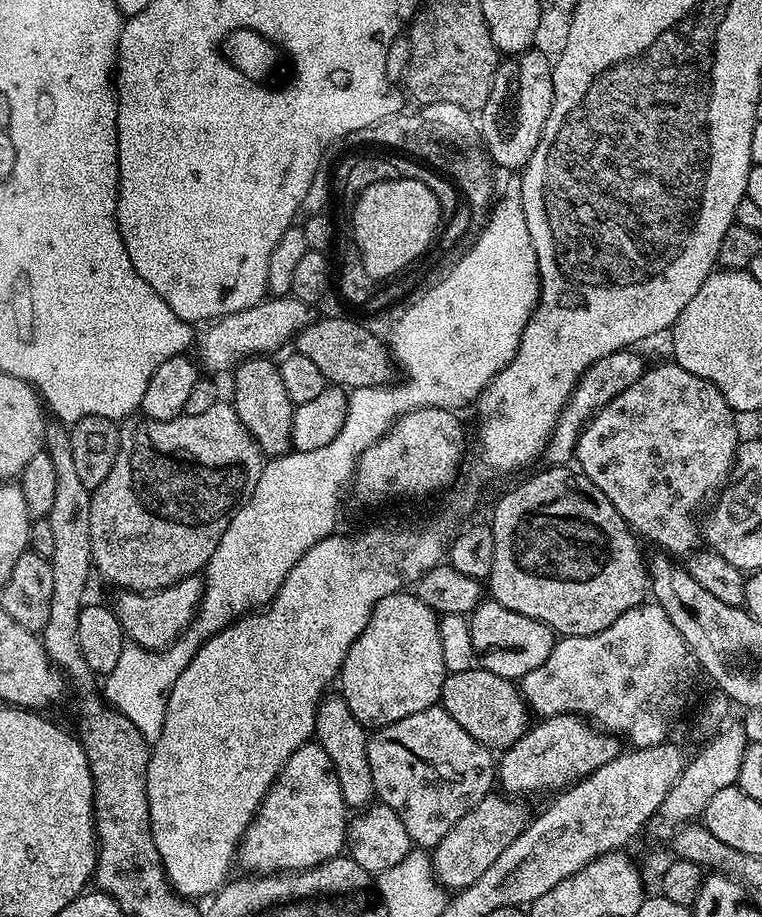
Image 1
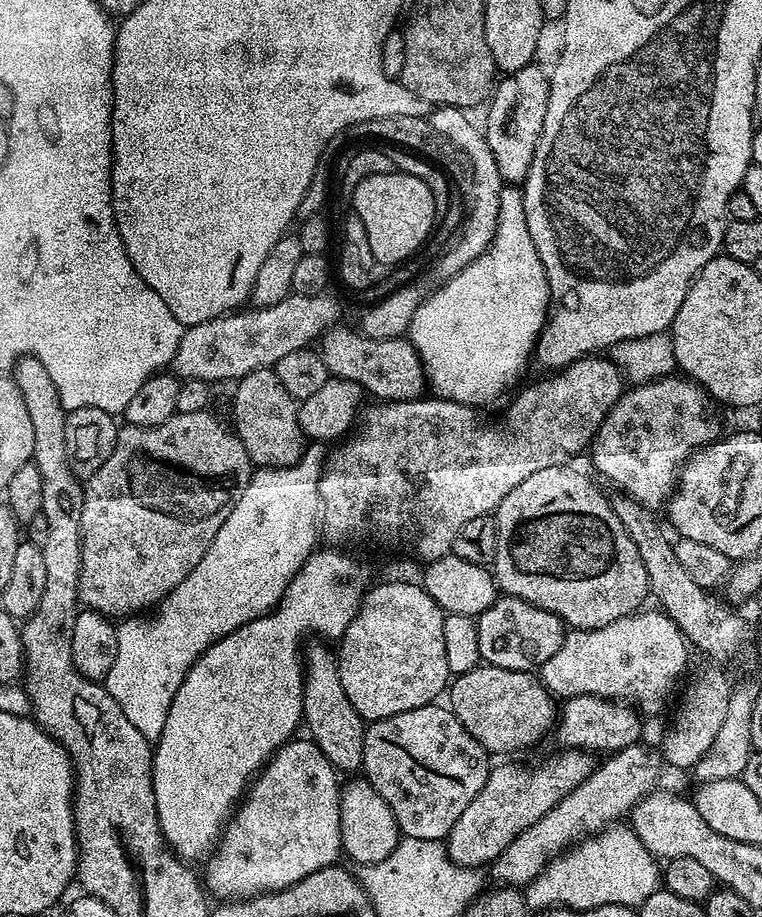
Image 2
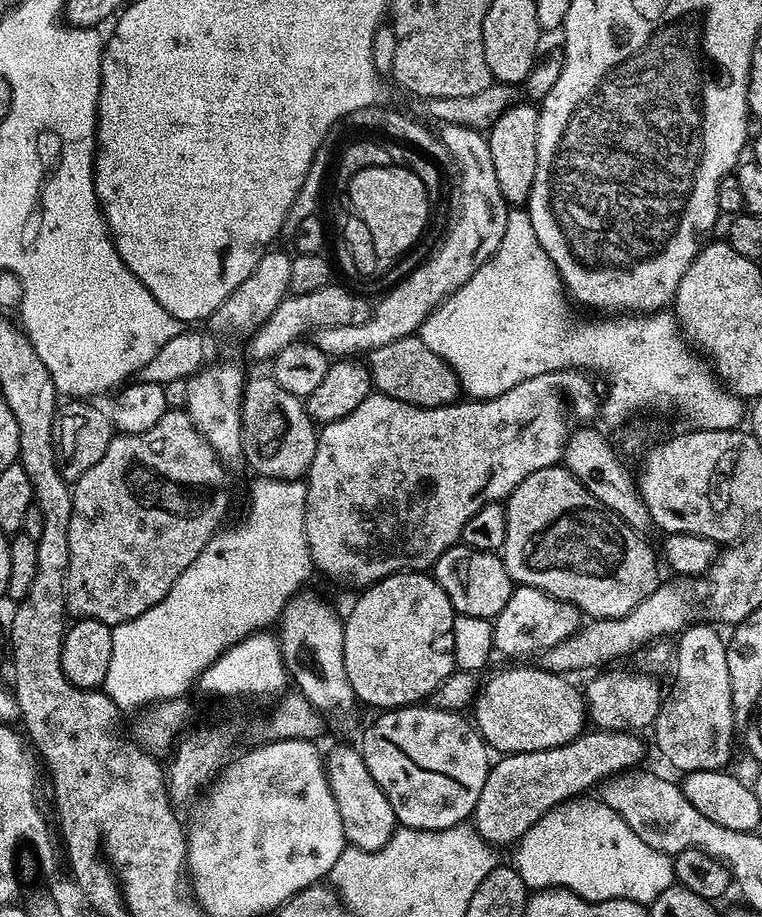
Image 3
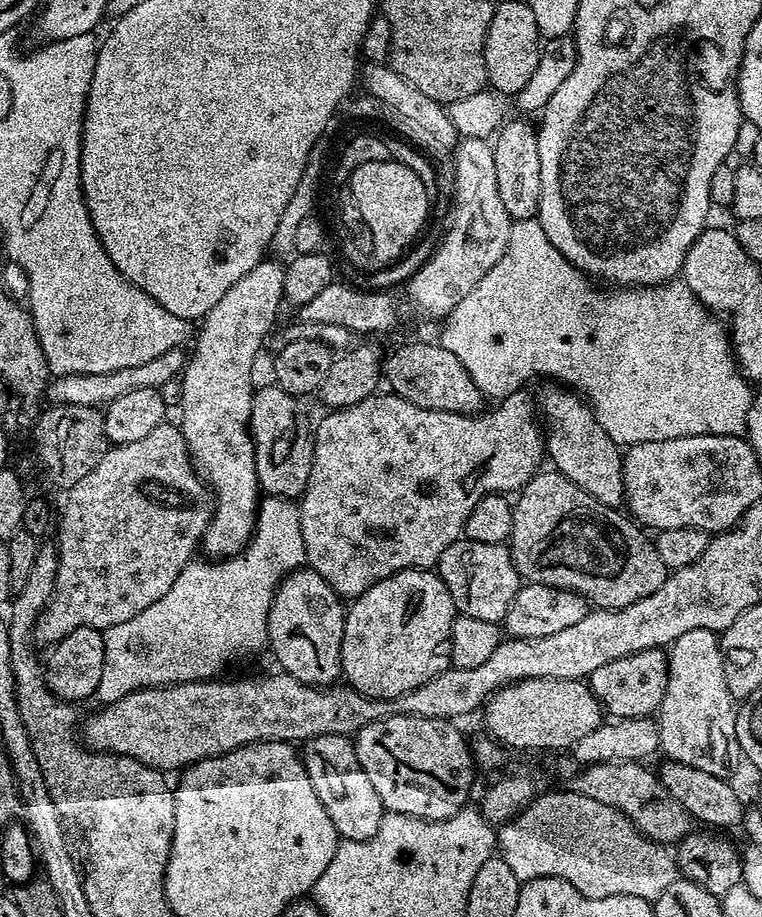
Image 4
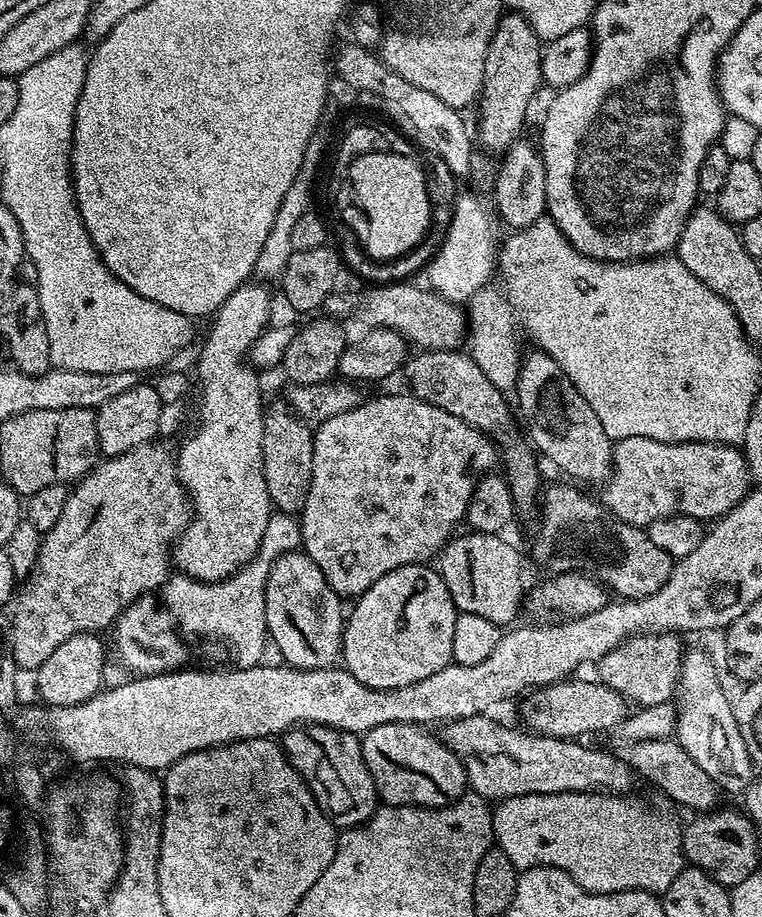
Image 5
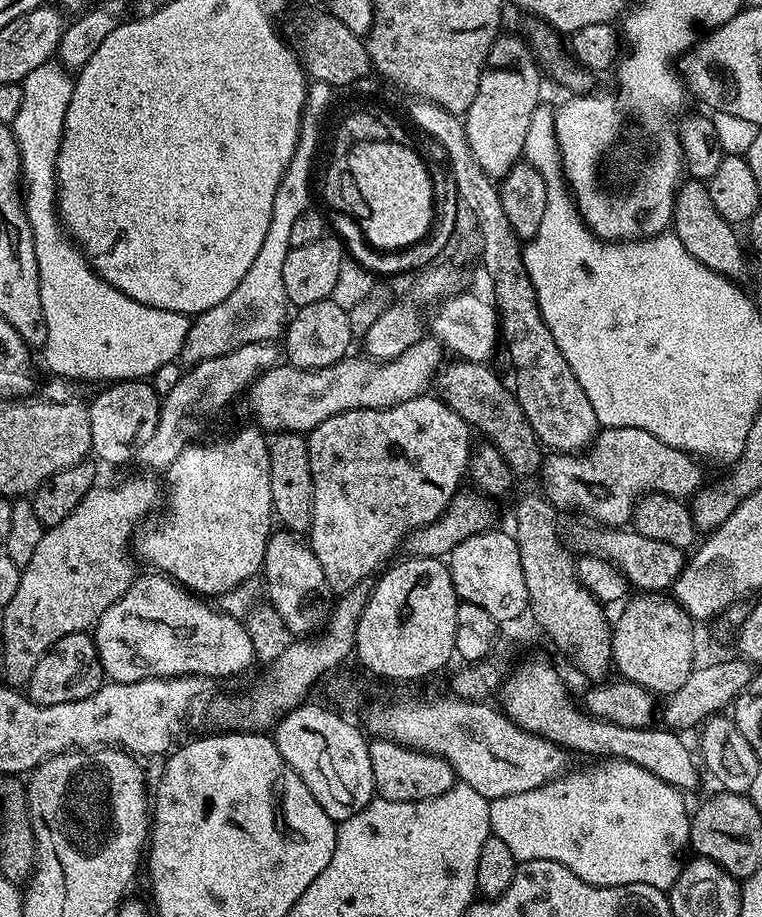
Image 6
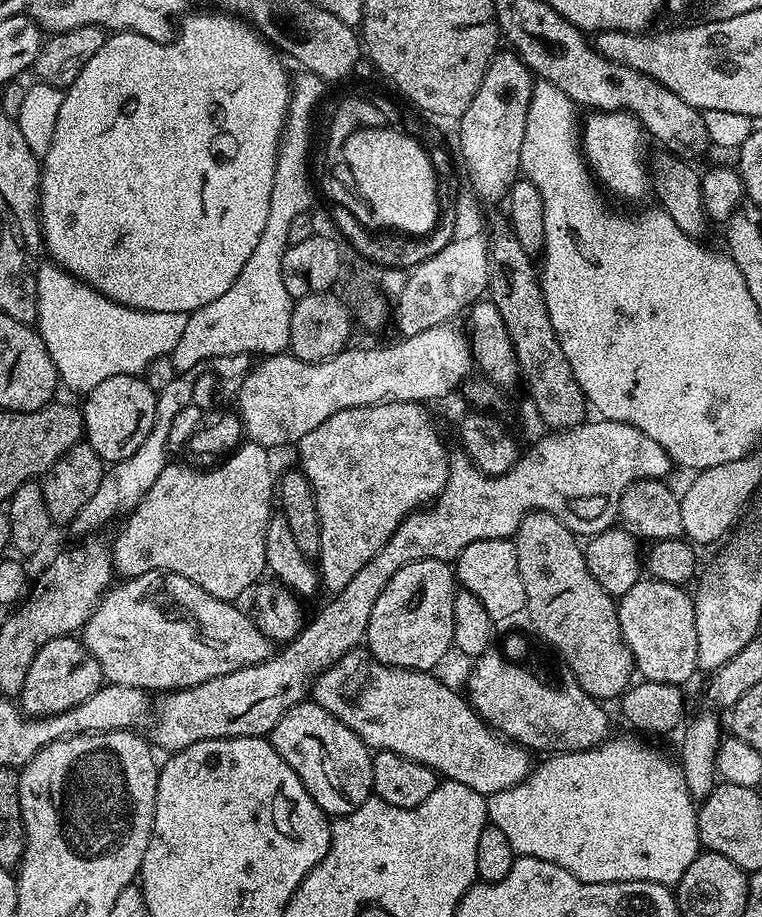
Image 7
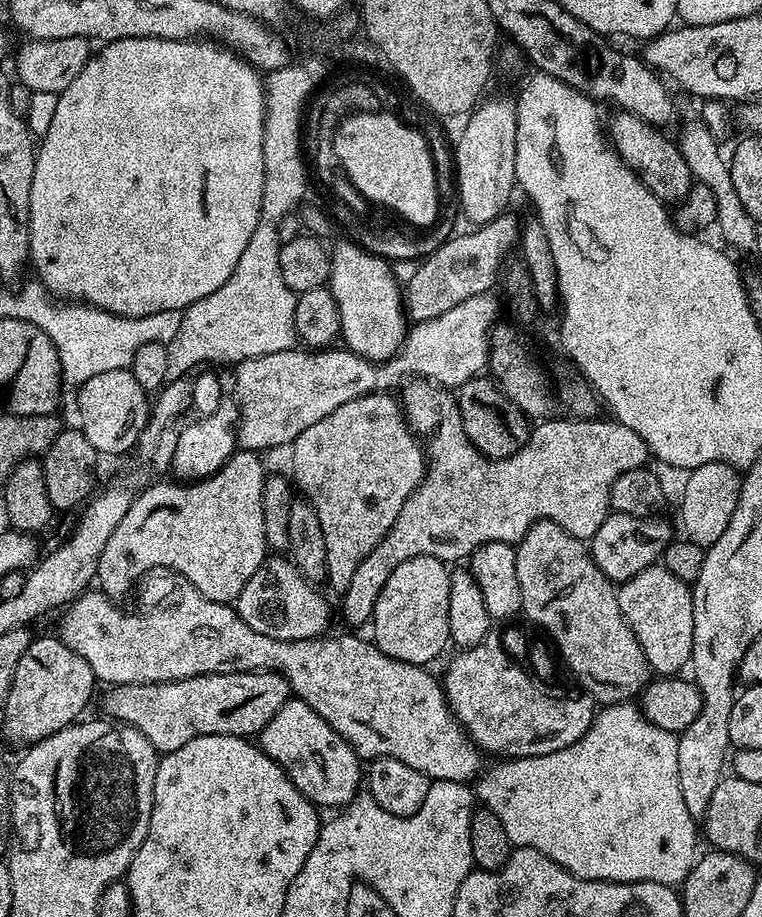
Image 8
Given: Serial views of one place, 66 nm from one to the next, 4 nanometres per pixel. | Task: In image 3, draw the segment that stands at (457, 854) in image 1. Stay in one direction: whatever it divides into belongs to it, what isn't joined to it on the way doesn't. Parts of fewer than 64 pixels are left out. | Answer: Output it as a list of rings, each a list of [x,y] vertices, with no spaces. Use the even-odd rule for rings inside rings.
[[[585,731],[574,737],[570,742],[562,746],[554,746],[550,750],[538,750],[537,752],[514,752],[499,757],[500,761],[493,763],[488,769],[486,786],[482,786],[482,794],[478,794],[478,802],[472,811],[471,819],[474,827],[489,844],[515,845],[526,830],[541,819],[551,808],[564,801],[579,797],[587,788],[595,789],[607,778],[615,777],[622,768],[633,769],[644,756],[644,744],[639,740],[636,732],[613,732],[601,734],[599,731]]]

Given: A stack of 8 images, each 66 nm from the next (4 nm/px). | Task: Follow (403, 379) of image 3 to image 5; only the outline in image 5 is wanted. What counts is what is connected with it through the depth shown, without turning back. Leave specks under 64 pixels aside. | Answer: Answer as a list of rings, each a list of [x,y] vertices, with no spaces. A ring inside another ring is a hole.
[[[420,350],[415,354],[417,356],[413,355],[402,368],[402,376],[408,379],[408,384],[412,387],[409,388],[411,395],[420,397],[430,406],[446,410],[446,414],[454,414],[454,418],[466,421],[471,428],[477,428],[479,432],[495,441],[502,453],[502,472],[512,491],[517,513],[535,513],[542,496],[541,461],[536,449],[522,435],[509,397],[507,400],[504,397],[507,395],[498,386],[494,386],[494,382],[490,382],[486,374],[482,374],[482,366],[478,366],[478,362],[474,362],[474,358],[467,351]]]

